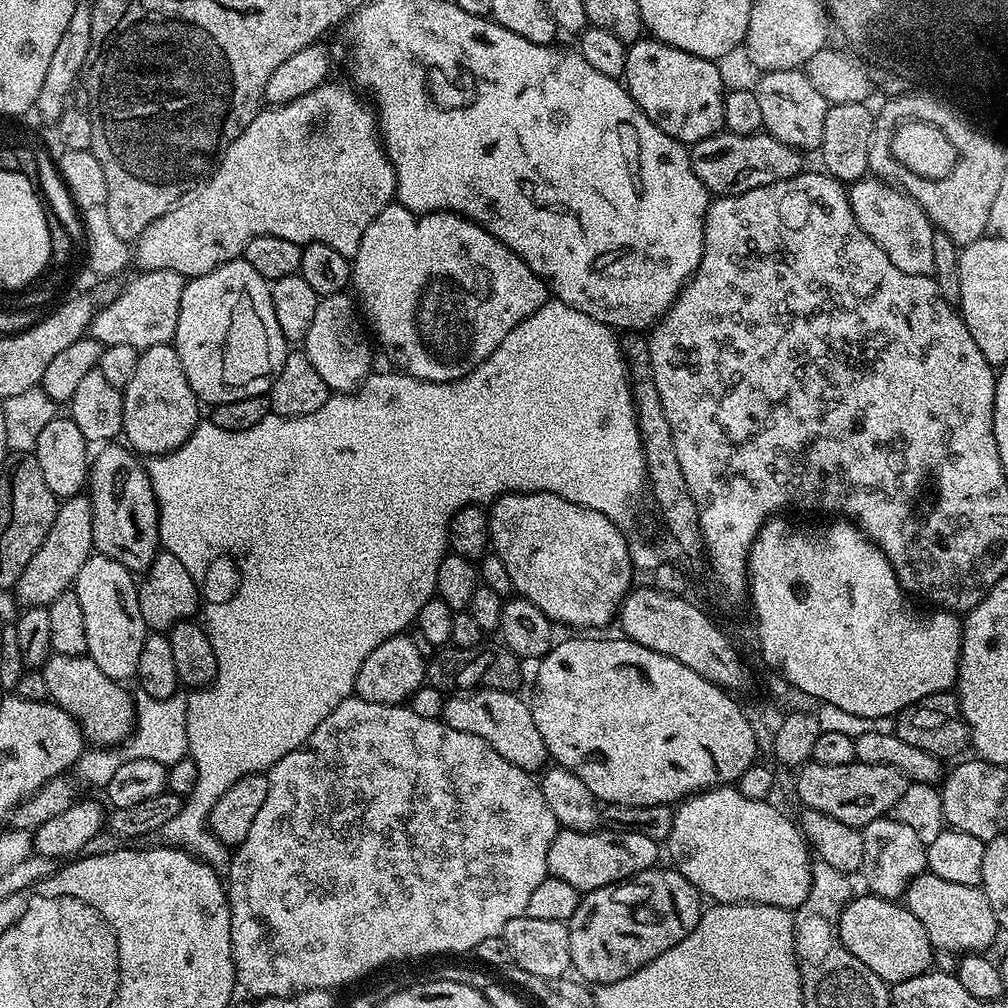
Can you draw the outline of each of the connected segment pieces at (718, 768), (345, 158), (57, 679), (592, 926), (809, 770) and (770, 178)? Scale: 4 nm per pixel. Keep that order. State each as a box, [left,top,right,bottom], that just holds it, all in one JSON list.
[[530,638,758,805],[134,82,396,278],[43,654,136,748],[567,866,693,985],[795,762,910,829],[691,130,805,197]]

